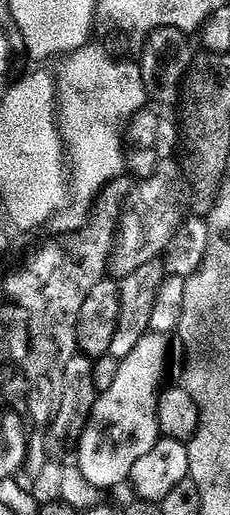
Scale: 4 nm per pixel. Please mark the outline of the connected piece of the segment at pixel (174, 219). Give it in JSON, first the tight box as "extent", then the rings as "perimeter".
{"extent":[108,175,183,278],"perimeter":[[[150,175],[142,177],[134,189],[126,192],[121,207],[121,218],[117,221],[117,236],[113,239],[113,251],[109,259],[108,272],[114,278],[126,277],[135,267],[158,260],[165,248],[173,242],[173,236],[183,223],[181,201],[173,185],[165,177]]]}

